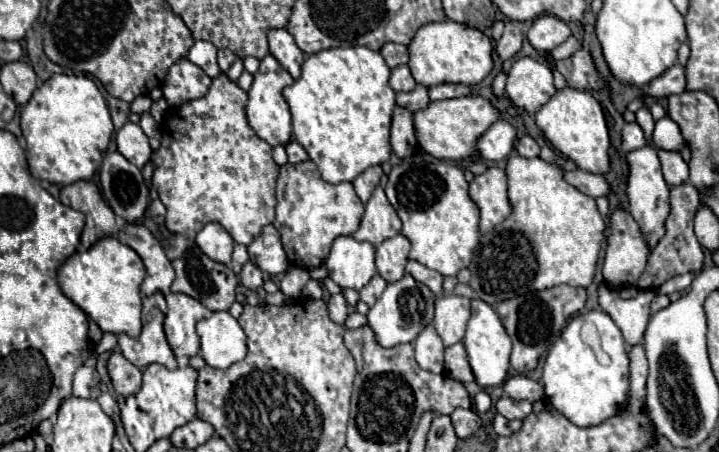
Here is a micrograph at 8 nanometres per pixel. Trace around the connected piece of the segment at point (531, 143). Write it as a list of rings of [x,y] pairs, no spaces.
[[[531,136],[519,138],[519,142],[517,142],[515,148],[517,148],[519,156],[525,156],[525,158],[537,158],[539,156],[539,144]]]

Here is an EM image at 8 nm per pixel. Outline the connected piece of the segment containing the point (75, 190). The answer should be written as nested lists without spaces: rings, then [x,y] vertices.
[[[73,182],[61,188],[59,200],[79,212],[85,214],[85,230],[83,240],[85,244],[93,244],[103,236],[117,236],[117,220],[111,212],[107,200],[103,200],[101,190],[93,182]]]

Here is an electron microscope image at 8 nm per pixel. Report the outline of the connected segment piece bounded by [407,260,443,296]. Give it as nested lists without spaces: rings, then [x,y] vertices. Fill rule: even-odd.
[[[409,260],[409,262],[407,262],[407,272],[409,272],[417,282],[429,286],[437,296],[443,294],[443,288],[441,288],[441,284],[443,284],[443,276],[441,276],[439,272],[431,270],[431,268],[427,268],[427,266],[415,262],[415,260]]]

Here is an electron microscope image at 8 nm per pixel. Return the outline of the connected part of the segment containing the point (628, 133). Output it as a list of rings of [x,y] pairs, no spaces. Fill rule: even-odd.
[[[637,122],[625,124],[625,128],[623,128],[623,150],[631,152],[637,148],[643,148],[645,144],[647,144],[647,138],[645,138],[641,126]]]

